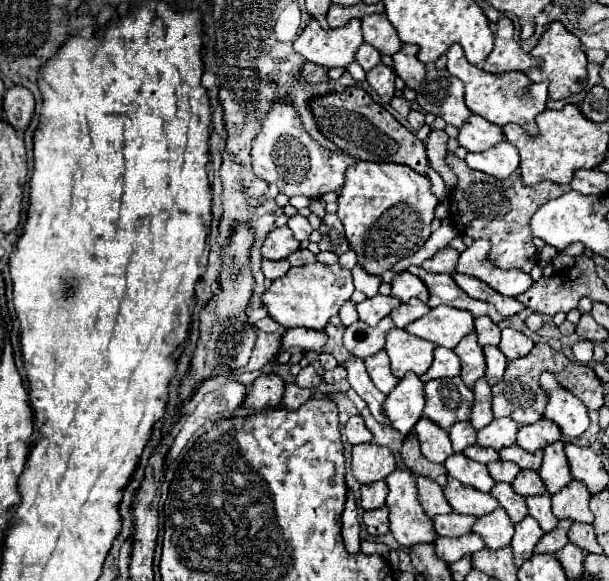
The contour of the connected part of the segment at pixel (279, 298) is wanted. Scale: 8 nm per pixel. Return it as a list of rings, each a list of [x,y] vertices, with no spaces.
[[[307,264],[299,268],[291,268],[285,276],[271,282],[267,292],[263,294],[263,306],[269,310],[271,318],[285,328],[311,328],[323,330],[331,316],[335,316],[345,300],[353,294],[353,278],[351,270],[341,268],[339,264]]]

